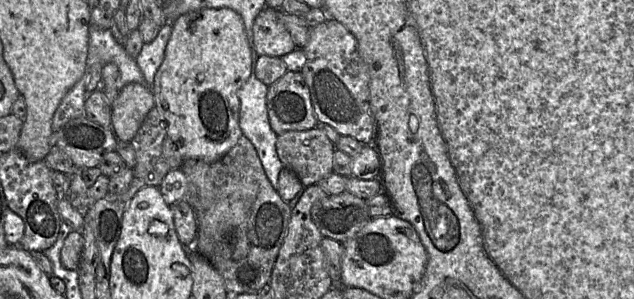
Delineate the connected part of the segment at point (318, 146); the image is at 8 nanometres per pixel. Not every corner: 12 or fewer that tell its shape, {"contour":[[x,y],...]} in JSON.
{"contour":[[318,127],[284,132],[279,159],[304,187],[333,172],[335,149]]}

